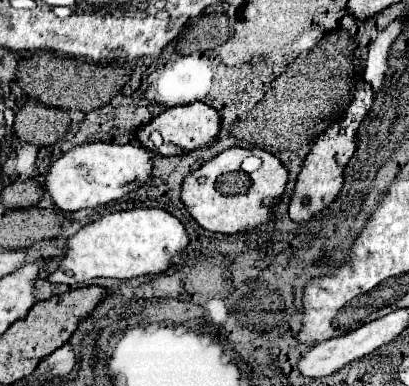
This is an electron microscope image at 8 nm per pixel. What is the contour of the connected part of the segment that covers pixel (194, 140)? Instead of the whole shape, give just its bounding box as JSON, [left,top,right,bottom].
[136,102,220,156]

